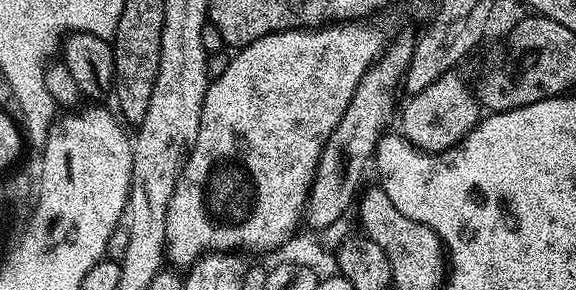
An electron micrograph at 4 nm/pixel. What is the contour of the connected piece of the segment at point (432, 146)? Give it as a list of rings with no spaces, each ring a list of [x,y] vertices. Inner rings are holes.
[[[453,71],[442,75],[437,81],[430,83],[430,87],[411,94],[404,110],[402,105],[398,113],[398,129],[413,149],[420,149],[424,153],[445,153],[447,149],[455,147],[475,127],[476,122],[481,120],[482,106],[473,86],[468,86],[458,74],[459,72]]]

